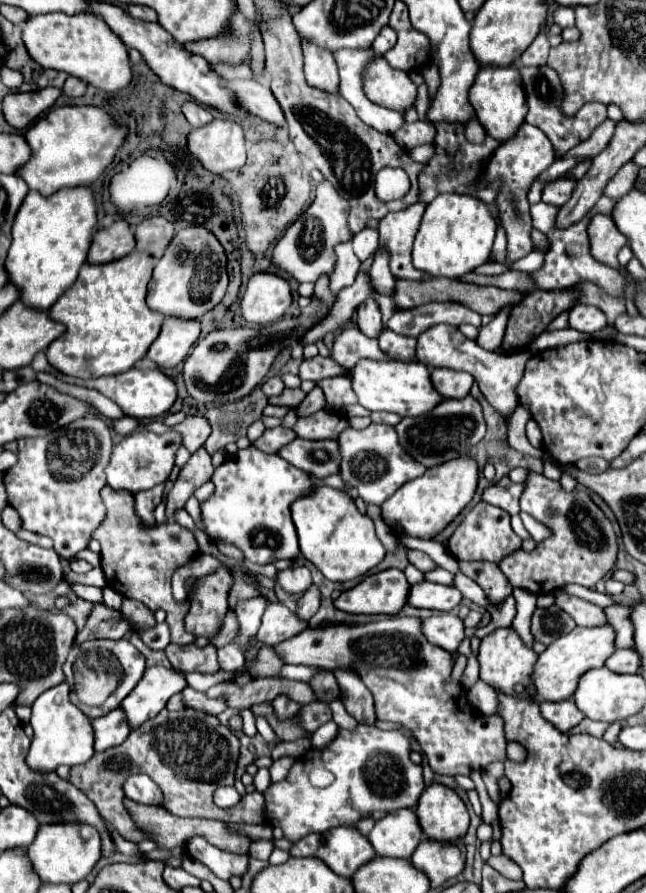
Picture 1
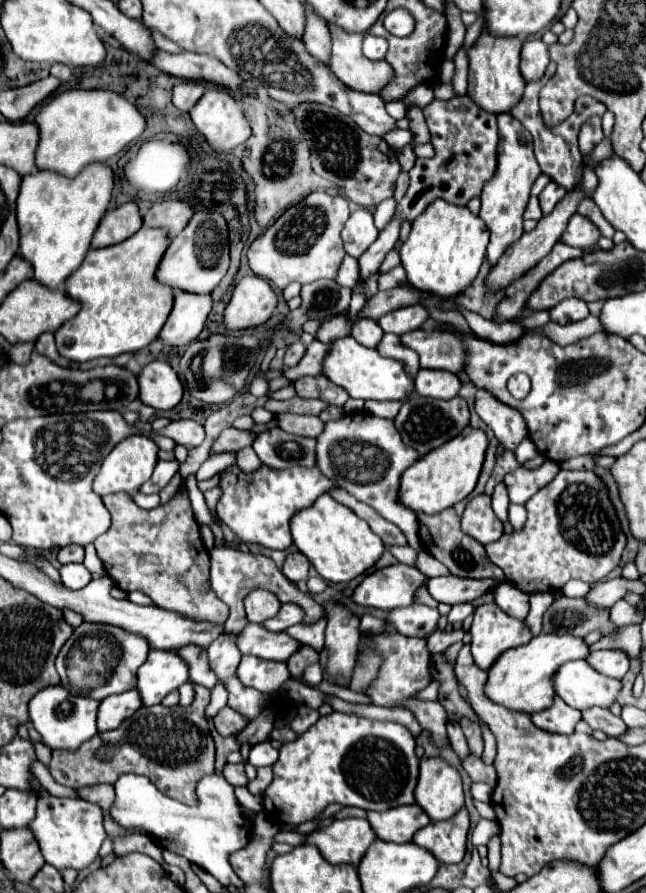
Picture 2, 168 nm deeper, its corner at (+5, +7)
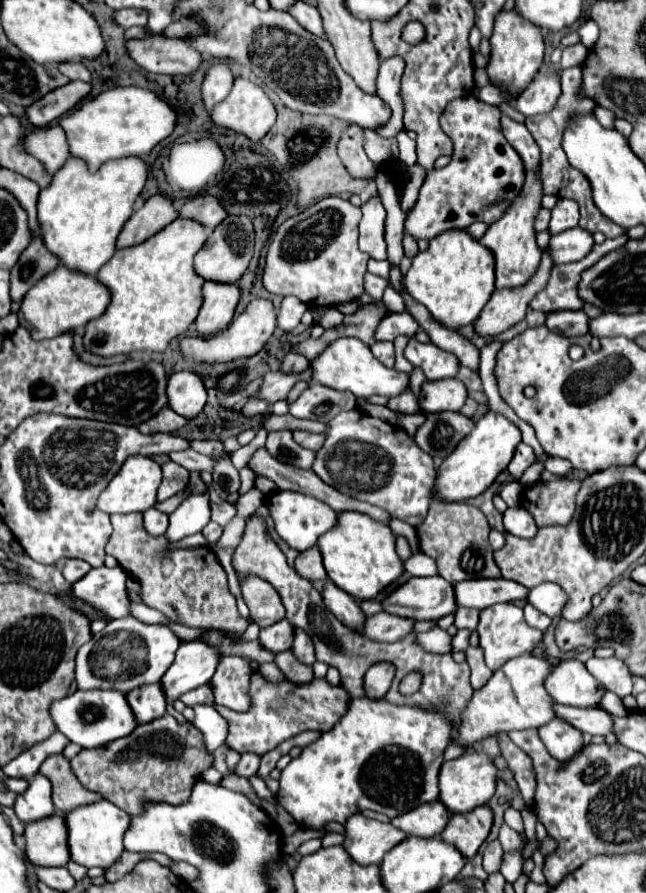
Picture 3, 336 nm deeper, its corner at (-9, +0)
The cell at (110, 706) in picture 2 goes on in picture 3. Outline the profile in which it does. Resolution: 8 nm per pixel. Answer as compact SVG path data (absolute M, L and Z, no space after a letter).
M153 682L131 690L127 694L127 700L135 710L135 718L139 718L139 724L161 718L167 708L167 696L161 688L161 682Z

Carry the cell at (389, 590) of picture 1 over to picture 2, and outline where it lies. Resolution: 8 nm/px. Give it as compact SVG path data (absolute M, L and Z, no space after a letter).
M395 563L369 573L353 591L351 601L391 611L413 603L415 589L425 581L425 575L409 565Z

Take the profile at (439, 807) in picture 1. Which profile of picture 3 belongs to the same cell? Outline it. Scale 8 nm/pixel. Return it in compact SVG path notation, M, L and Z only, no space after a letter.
M467 752L451 762L445 762L439 774L439 786L441 786L441 796L439 800L449 808L449 812L467 812L473 810L477 806L487 804L493 794L495 794L495 786L497 786L497 768L493 764L493 758L489 758L483 752Z

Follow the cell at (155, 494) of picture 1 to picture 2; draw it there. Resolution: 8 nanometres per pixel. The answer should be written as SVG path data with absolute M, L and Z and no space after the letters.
M159 461L153 475L151 475L151 479L147 483L143 483L139 491L141 493L159 493L177 471L179 471L177 461Z

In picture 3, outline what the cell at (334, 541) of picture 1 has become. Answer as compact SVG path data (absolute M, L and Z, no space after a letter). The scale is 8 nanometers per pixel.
M343 512L335 530L323 534L317 542L329 580L357 600L371 600L403 574L403 562L395 552L391 528L361 512Z

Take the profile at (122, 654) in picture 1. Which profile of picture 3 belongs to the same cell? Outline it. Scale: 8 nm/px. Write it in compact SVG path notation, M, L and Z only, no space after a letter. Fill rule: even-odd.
M129 616L111 620L99 634L93 634L93 638L87 644L83 644L83 648L77 652L77 668L75 668L77 686L79 690L101 688L101 690L131 692L133 688L139 688L143 684L157 682L171 666L179 644L181 640L171 632L169 626L149 626ZM95 666L101 666L99 676L95 674Z

